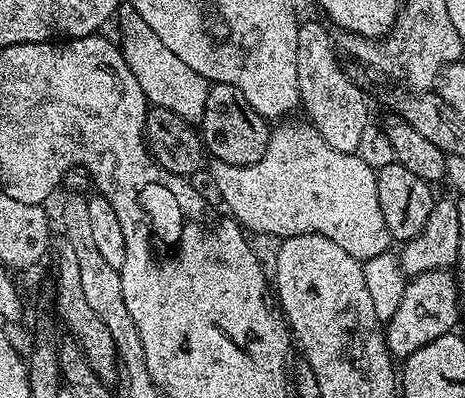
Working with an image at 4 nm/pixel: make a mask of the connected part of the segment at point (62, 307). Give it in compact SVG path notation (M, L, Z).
M64 237L54 238L51 243L52 257L53 267L57 270L56 314L64 328L66 325L69 329L68 334L81 344L81 352L87 357L91 369L95 369L99 378L113 381L113 378L118 378L119 375L115 341L111 341L111 333L107 330L107 325L103 325L103 321L99 321L99 313L95 313L95 309L91 309L87 296L83 293L83 284L79 278L79 261L75 258L75 249L71 249L71 241Z

